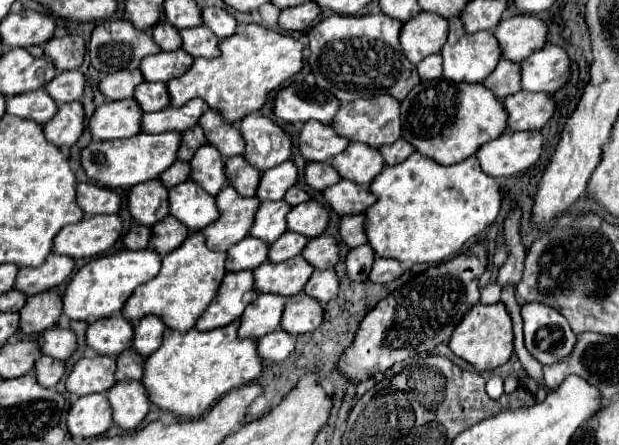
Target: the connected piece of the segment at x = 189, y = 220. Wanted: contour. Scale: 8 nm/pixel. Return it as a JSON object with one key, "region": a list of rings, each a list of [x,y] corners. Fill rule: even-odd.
{"region":[[[186,180],[168,190],[170,216],[180,220],[192,232],[212,224],[218,218],[218,208],[214,196],[206,194],[198,184]]]}

